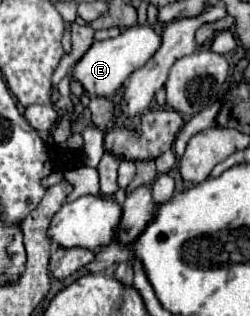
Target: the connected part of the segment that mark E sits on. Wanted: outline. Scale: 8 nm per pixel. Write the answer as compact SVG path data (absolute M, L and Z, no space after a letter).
M135 24L131 28L125 28L115 38L93 42L89 50L81 56L81 60L71 68L71 76L91 96L113 96L129 78L129 74L141 68L155 54L159 46L161 46L161 36L151 26Z

